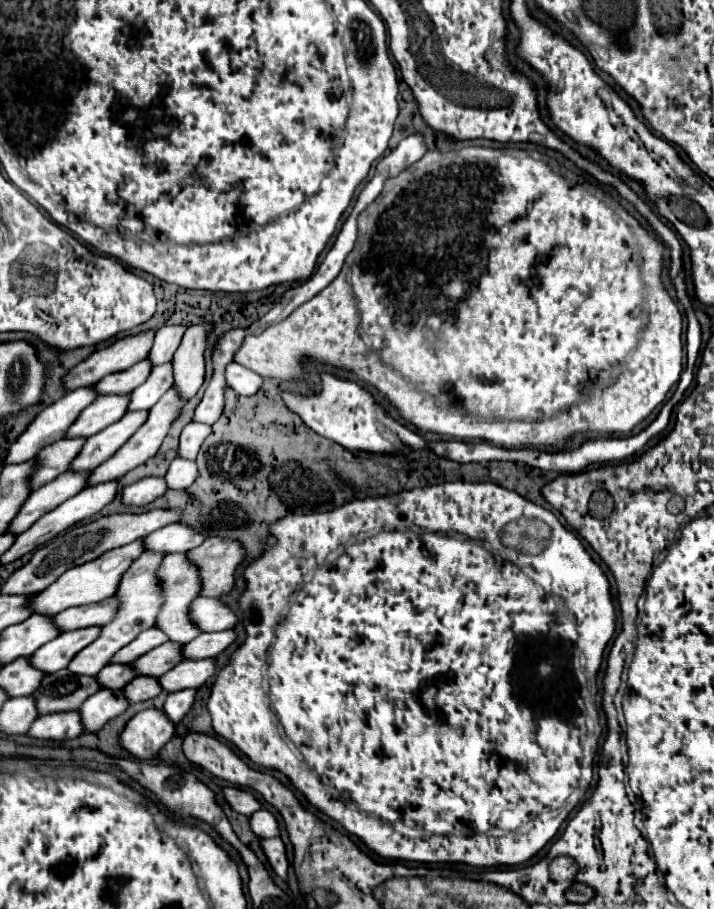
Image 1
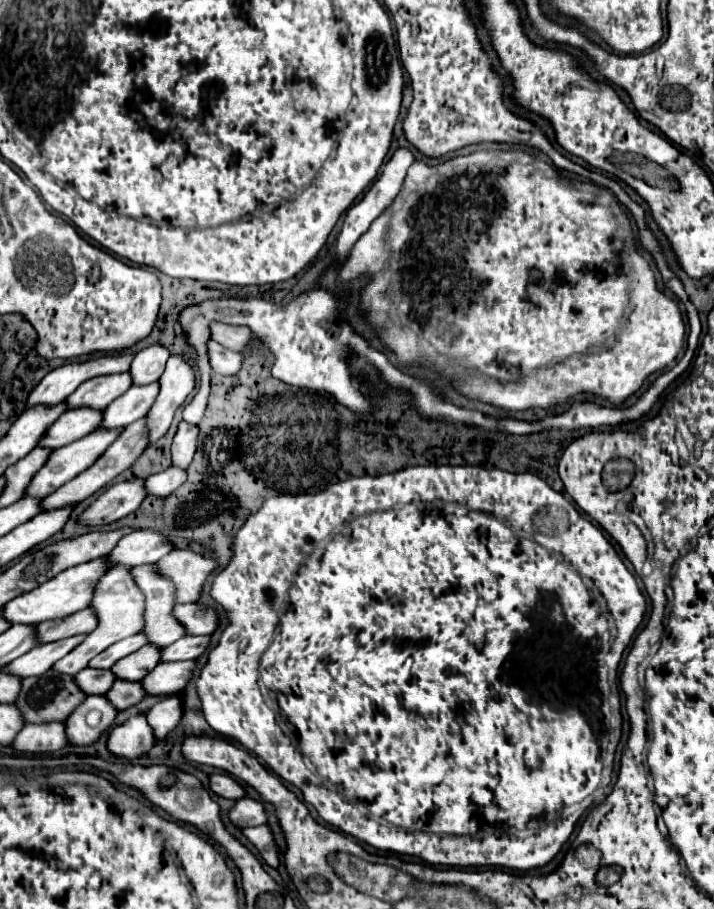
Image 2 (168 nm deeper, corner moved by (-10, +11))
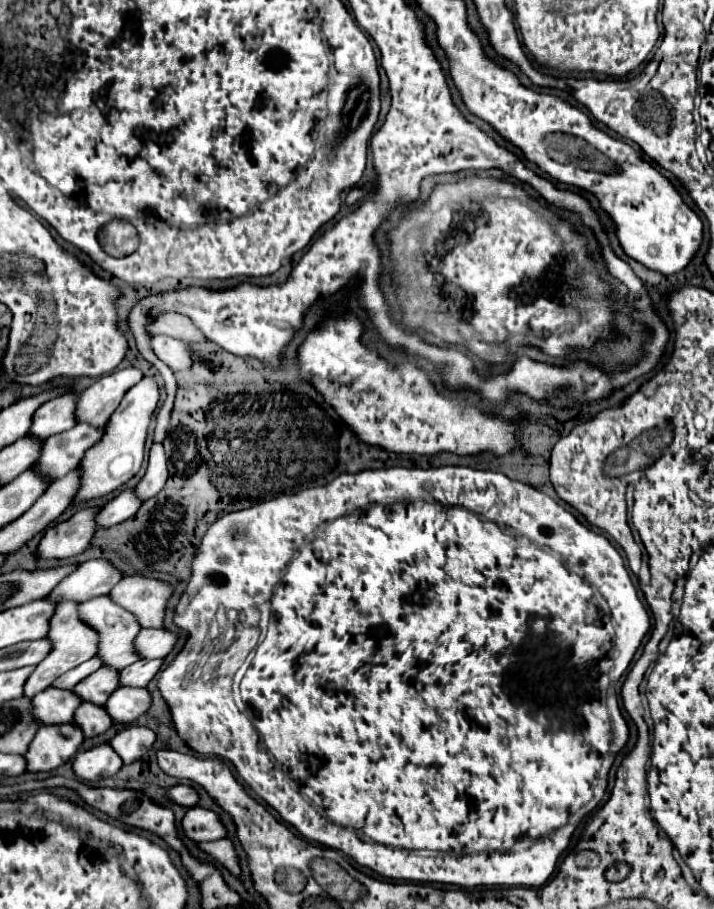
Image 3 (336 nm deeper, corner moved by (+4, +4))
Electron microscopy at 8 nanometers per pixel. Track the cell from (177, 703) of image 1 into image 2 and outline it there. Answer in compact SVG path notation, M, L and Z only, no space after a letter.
M178 697L160 699L146 713L146 721L148 721L148 725L150 725L150 729L158 741L164 739L178 725L180 717L182 717L182 703Z

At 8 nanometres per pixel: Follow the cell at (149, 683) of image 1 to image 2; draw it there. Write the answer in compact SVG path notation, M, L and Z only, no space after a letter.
M118 679L106 693L106 699L112 707L116 707L118 711L124 711L132 705L138 705L144 699L144 693L140 693L140 683L130 683L130 681Z

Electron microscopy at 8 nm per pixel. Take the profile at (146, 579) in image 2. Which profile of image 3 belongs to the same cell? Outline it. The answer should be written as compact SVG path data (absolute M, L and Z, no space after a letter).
M98 596L94 600L88 600L86 604L82 604L80 608L80 616L86 624L90 624L98 634L100 634L100 650L98 650L98 658L104 660L104 664L122 670L130 664L134 664L138 658L138 654L134 652L134 636L138 634L138 620L134 620L132 612L126 612L126 608L118 608L118 604L114 604L110 600L110 596Z

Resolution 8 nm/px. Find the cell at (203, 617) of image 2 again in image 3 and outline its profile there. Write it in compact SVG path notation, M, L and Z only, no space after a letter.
M142 628L136 636L136 652L142 658L164 658L178 642L178 634L166 628Z

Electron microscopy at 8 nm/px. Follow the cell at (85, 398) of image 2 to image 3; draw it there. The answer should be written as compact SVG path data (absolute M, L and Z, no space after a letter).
M64 394L44 402L34 414L34 424L30 428L30 434L46 440L52 434L72 428L76 424L74 420L76 402L78 402L76 394Z

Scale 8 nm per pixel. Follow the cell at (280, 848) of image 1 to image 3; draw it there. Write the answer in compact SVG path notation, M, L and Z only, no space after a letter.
M222 838L222 840L214 840L214 842L202 842L198 844L204 852L212 854L216 860L220 860L232 874L240 874L240 858L238 858L238 852L236 852L236 846L232 840L228 838Z

